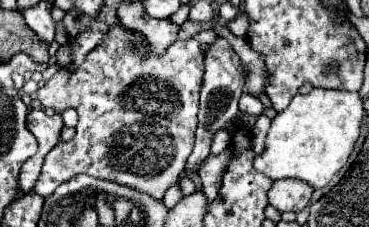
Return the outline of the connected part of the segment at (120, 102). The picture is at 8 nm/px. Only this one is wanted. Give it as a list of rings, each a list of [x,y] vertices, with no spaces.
[[[116,25],[86,55],[80,67],[76,67],[74,71],[60,67],[60,71],[50,81],[46,81],[42,89],[38,89],[38,99],[43,108],[61,112],[72,107],[78,113],[76,137],[72,141],[58,143],[44,159],[42,173],[34,185],[34,191],[38,195],[42,197],[52,195],[60,183],[72,179],[78,173],[86,173],[106,181],[116,181],[118,185],[148,193],[154,199],[162,199],[166,189],[178,183],[178,177],[184,171],[186,159],[194,145],[204,53],[194,37],[174,41],[162,55],[156,55],[150,47],[146,55],[140,55],[134,51],[136,43],[148,47],[148,41],[138,31]]]

